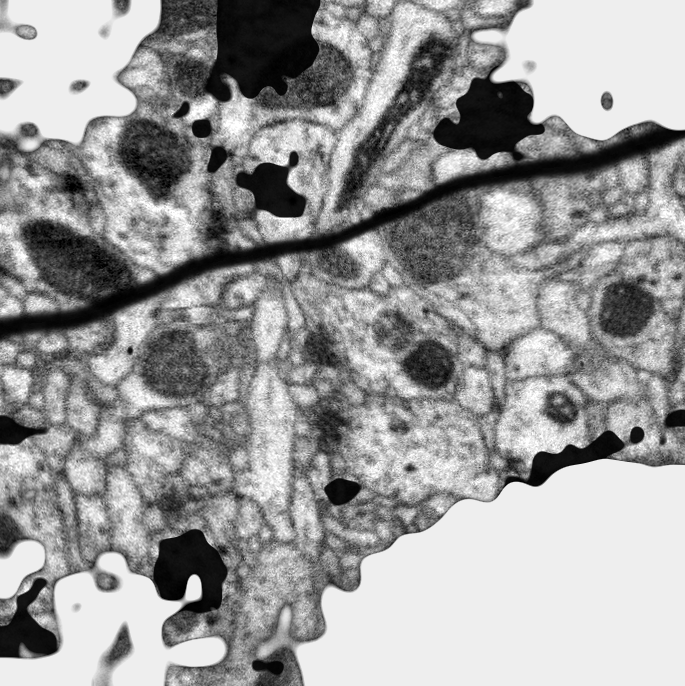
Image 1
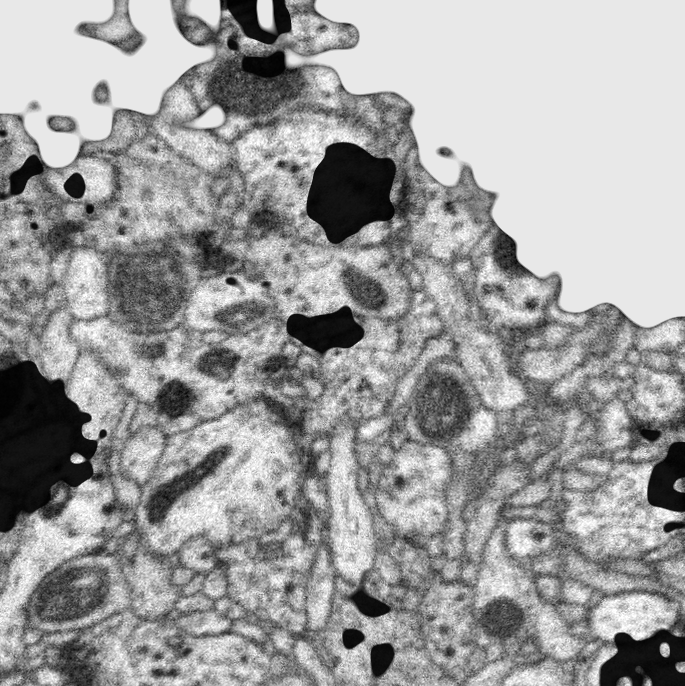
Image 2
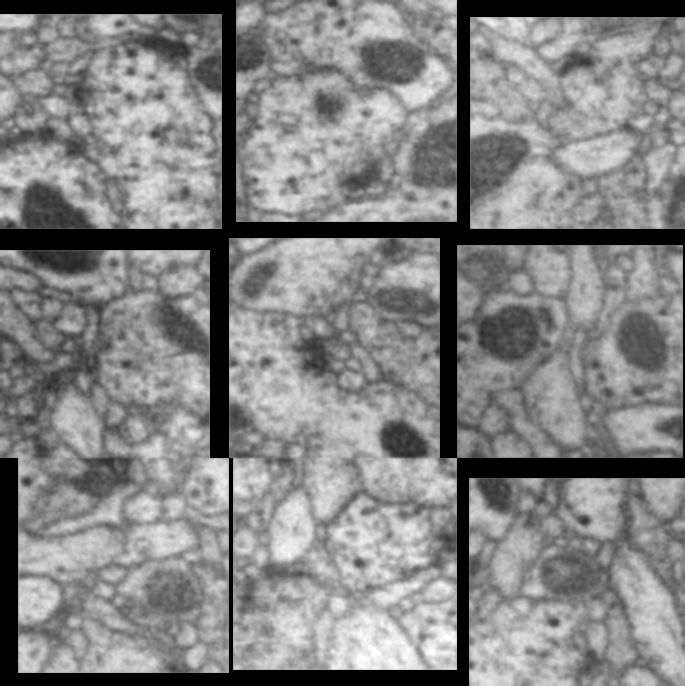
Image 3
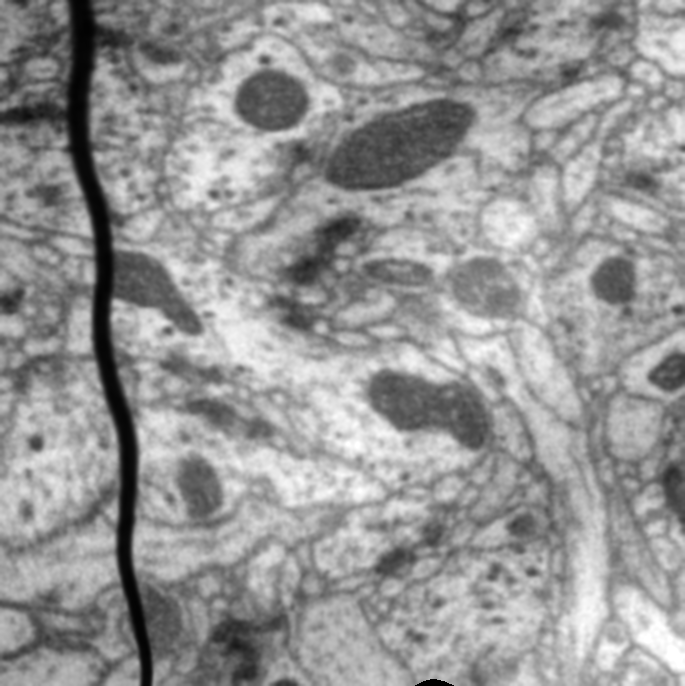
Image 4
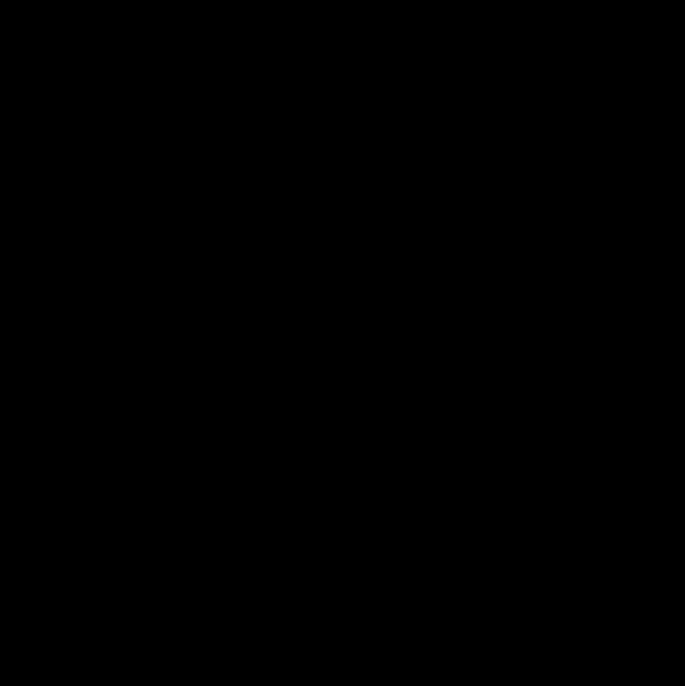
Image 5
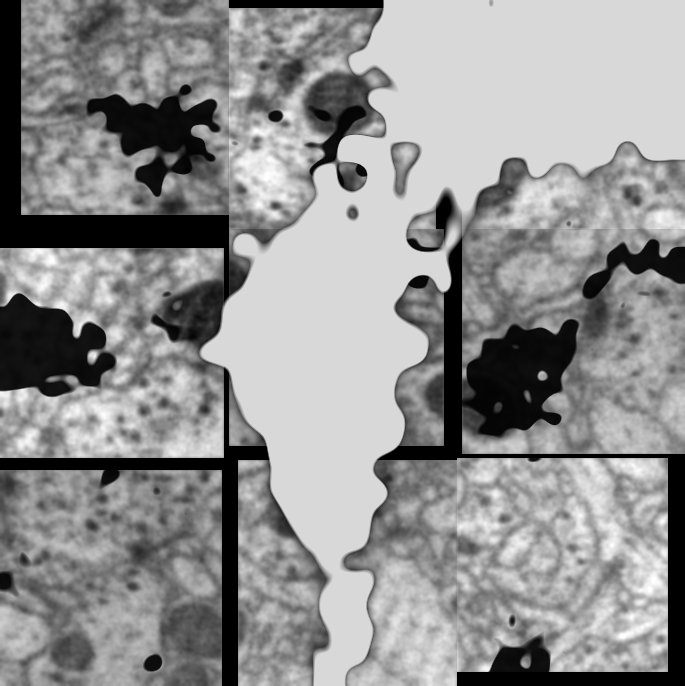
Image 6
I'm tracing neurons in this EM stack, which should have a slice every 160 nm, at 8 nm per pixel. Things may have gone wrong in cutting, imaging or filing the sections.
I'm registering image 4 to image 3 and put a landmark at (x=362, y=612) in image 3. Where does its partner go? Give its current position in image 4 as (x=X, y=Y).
(x=334, y=621)

